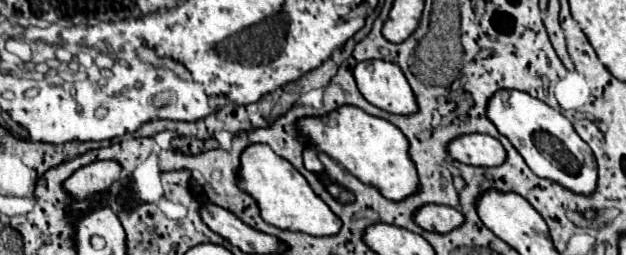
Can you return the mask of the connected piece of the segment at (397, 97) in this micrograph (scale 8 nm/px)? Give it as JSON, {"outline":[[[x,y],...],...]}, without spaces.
{"outline":[[[370,59],[354,67],[354,79],[366,101],[398,115],[416,111],[416,99],[404,73],[390,61]]]}

